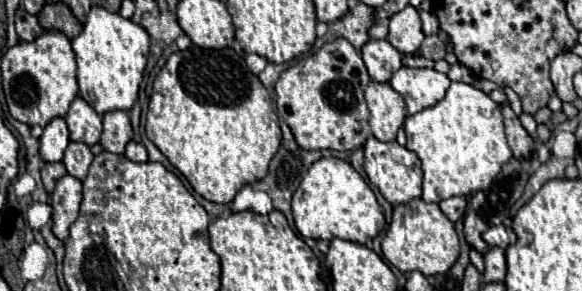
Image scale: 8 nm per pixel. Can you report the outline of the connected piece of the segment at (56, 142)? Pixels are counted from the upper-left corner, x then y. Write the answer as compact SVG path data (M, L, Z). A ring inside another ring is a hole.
M53 119L39 139L39 155L47 163L59 163L65 155L65 149L69 145L69 129L65 125L65 119Z

